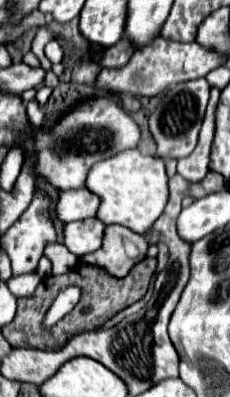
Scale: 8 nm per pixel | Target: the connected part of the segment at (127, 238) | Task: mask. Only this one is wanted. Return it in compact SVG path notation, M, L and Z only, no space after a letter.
M112 224L112 226L106 226L106 234L100 250L86 256L82 262L102 266L112 276L122 278L132 270L134 264L146 258L148 248L150 244L142 234L136 234L126 226Z

